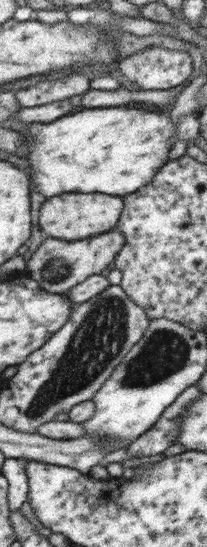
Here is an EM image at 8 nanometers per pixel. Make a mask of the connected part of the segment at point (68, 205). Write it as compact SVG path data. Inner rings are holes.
M65 193L51 197L43 207L41 207L41 229L49 233L49 237L55 239L78 239L91 238L99 233L109 231L111 227L116 227L121 213L121 199L111 197L111 195L101 195L101 193Z

